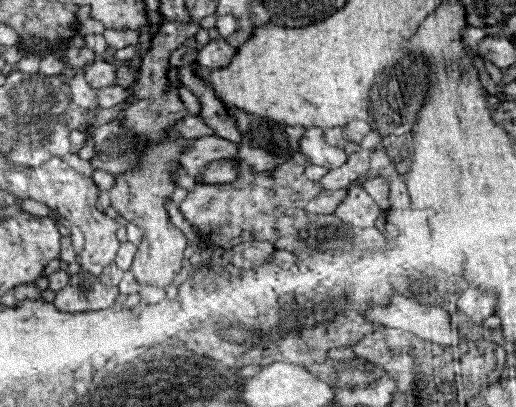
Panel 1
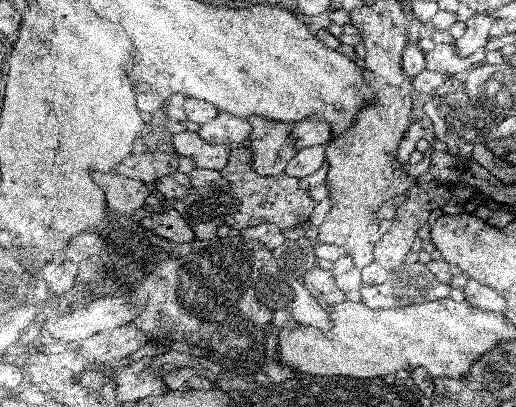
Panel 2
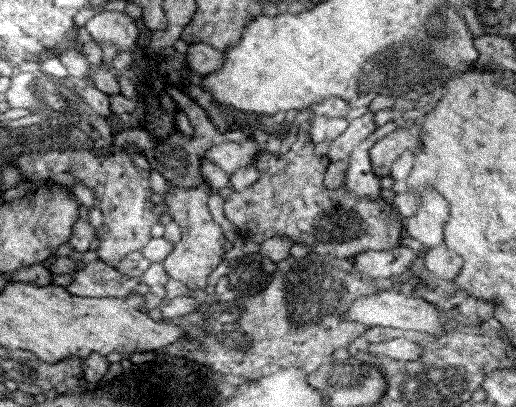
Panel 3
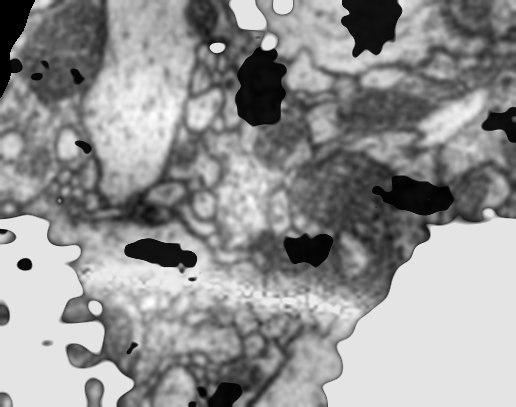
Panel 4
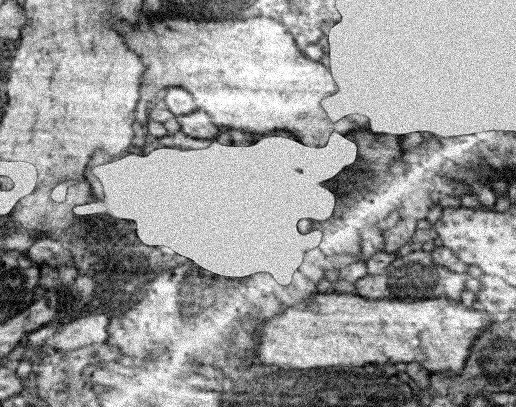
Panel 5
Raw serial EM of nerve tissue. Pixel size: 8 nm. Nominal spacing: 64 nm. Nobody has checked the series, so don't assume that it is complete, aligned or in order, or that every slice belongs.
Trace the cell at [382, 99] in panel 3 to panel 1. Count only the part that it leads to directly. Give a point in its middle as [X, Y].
[372, 140]

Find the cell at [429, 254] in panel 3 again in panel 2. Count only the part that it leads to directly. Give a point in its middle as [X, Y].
[84, 245]

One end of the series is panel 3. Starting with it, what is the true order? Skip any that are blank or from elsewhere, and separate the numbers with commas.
3, 1, 4, 2, 5

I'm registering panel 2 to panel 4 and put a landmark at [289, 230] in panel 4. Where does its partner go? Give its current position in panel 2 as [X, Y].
[274, 248]

